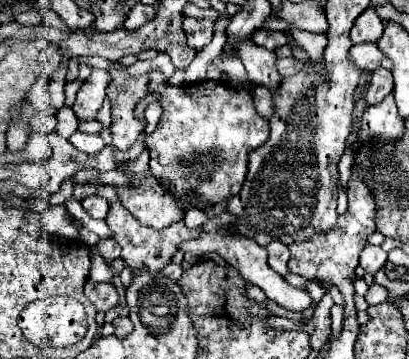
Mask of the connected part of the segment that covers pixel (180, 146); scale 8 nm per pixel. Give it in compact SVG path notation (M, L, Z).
M151 69L147 77L149 77L147 87L151 93L161 95L157 103L163 109L155 131L145 137L145 145L151 157L149 161L151 175L159 179L175 195L187 195L189 191L193 191L213 203L237 195L247 177L249 153L261 147L269 139L269 121L257 115L251 93L247 89L231 89L229 85L211 79L197 81L197 85L187 85L187 87L169 85L169 79L159 69Z

